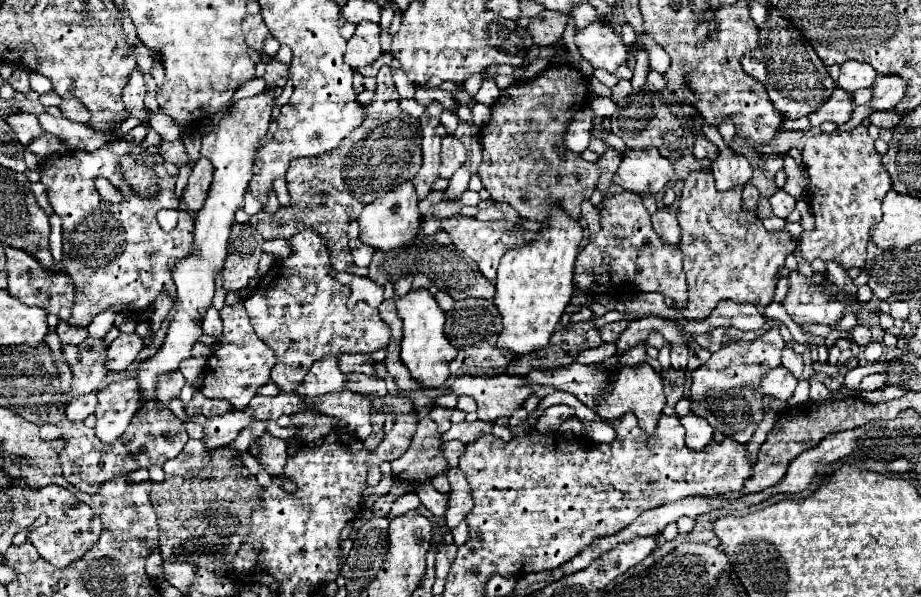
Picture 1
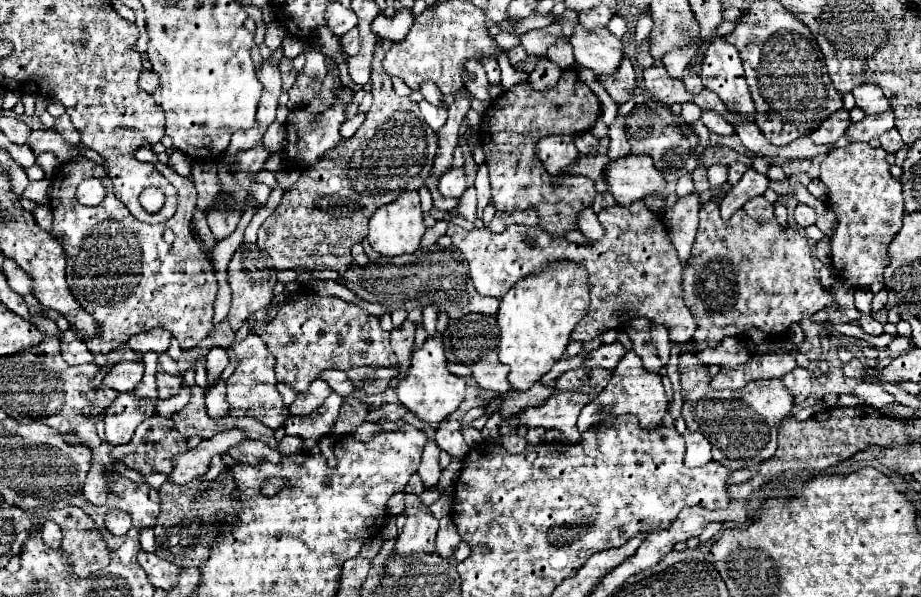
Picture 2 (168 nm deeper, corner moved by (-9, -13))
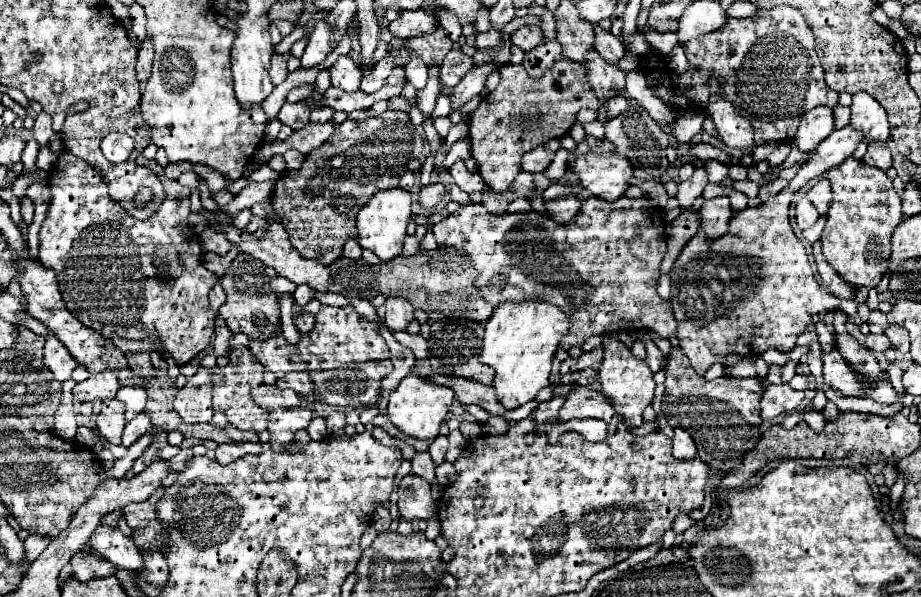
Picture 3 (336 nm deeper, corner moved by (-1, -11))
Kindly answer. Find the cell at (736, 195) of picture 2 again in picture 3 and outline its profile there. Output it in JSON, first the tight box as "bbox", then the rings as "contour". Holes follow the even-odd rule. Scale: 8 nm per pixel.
{"bbox":[700,196,732,238],"contour":[[[726,196],[714,198],[714,200],[704,200],[700,206],[700,218],[702,218],[702,228],[708,238],[718,238],[728,232],[728,220],[732,218],[732,208],[730,200]]]}

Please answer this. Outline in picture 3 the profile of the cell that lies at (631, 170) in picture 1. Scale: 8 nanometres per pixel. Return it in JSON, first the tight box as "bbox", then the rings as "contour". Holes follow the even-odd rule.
{"bbox":[568,152,634,202],"contour":[[[608,152],[602,156],[570,156],[568,164],[574,168],[586,190],[608,202],[618,200],[626,192],[634,176],[632,162],[624,156],[618,156],[616,152]]]}

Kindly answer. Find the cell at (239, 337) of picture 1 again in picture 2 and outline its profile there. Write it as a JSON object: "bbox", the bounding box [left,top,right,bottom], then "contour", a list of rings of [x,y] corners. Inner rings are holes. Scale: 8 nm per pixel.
{"bbox":[226,334,290,430],"contour":[[[250,334],[242,342],[230,346],[236,354],[236,358],[244,358],[238,362],[236,372],[226,380],[226,400],[230,404],[230,416],[252,416],[264,426],[278,430],[286,418],[290,416],[288,406],[282,402],[282,396],[276,390],[276,376],[274,376],[274,356],[266,348],[266,344],[260,340],[260,336]]]}

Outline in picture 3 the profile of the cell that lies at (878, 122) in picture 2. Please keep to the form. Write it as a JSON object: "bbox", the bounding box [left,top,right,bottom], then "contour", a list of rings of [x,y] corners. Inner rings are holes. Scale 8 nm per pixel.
{"bbox":[670,124,862,372],"contour":[[[850,124],[834,130],[818,148],[816,154],[810,156],[798,170],[798,174],[790,180],[790,186],[782,190],[778,196],[770,198],[768,202],[746,208],[742,212],[736,212],[736,216],[728,224],[728,234],[720,238],[706,238],[704,230],[700,228],[692,240],[682,248],[680,256],[676,258],[670,278],[672,278],[672,296],[670,302],[674,306],[674,316],[678,320],[678,340],[684,354],[690,358],[690,364],[696,372],[704,372],[712,364],[720,362],[724,364],[724,356],[730,352],[738,352],[742,356],[758,356],[768,348],[778,350],[792,350],[796,346],[798,334],[806,330],[806,326],[812,322],[814,314],[824,314],[830,310],[844,310],[848,316],[854,318],[856,324],[862,324],[858,318],[858,302],[854,300],[840,300],[828,292],[824,292],[824,286],[816,280],[806,248],[796,238],[796,234],[790,228],[788,220],[788,206],[792,200],[792,192],[802,188],[810,178],[820,176],[824,170],[840,164],[862,142],[862,132],[852,128]]]}

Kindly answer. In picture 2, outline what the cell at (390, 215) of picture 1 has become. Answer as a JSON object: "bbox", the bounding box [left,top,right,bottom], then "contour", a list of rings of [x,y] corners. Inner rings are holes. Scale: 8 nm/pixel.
{"bbox":[368,192,426,256],"contour":[[[406,192],[398,196],[394,202],[380,206],[370,218],[370,232],[368,242],[380,256],[402,256],[416,252],[420,248],[420,238],[426,230],[424,214],[420,210],[420,196],[418,192]]]}

